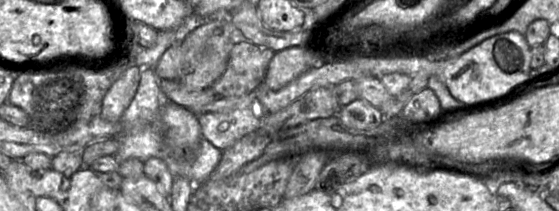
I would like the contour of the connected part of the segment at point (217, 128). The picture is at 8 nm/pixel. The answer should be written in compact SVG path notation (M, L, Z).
M251 109L208 111L197 116L202 138L222 152L239 140L260 131L262 120Z

